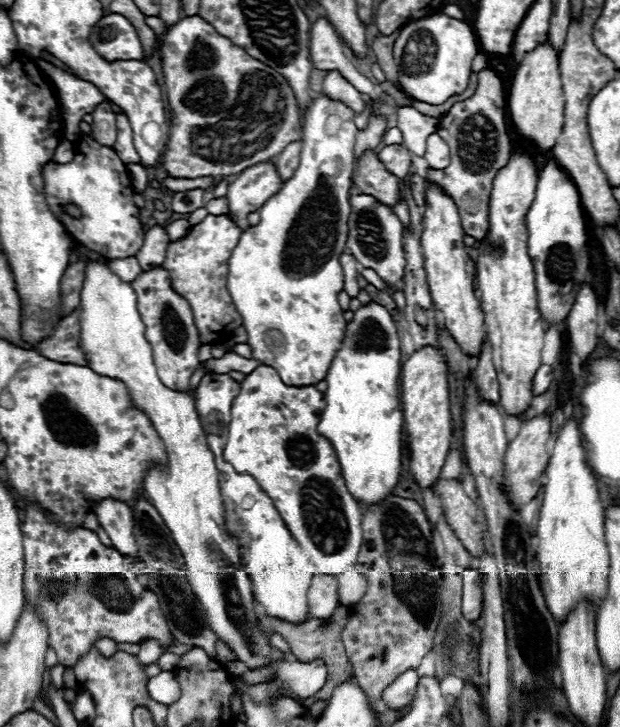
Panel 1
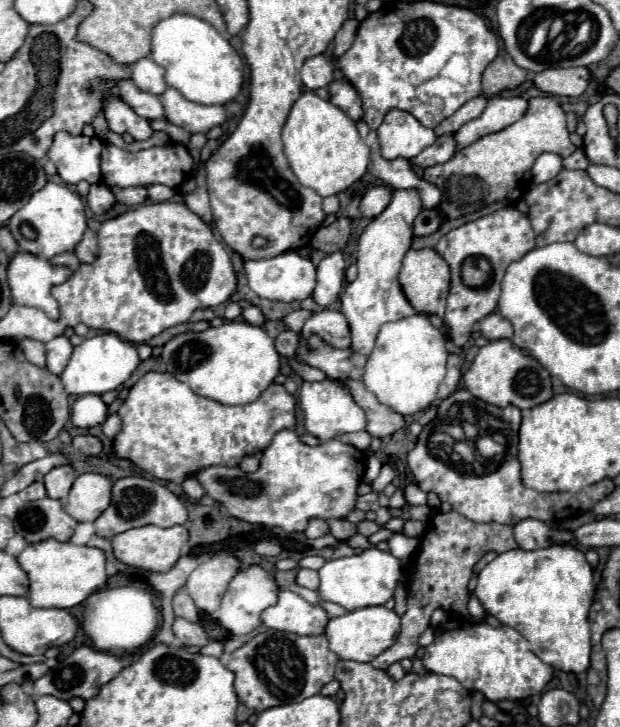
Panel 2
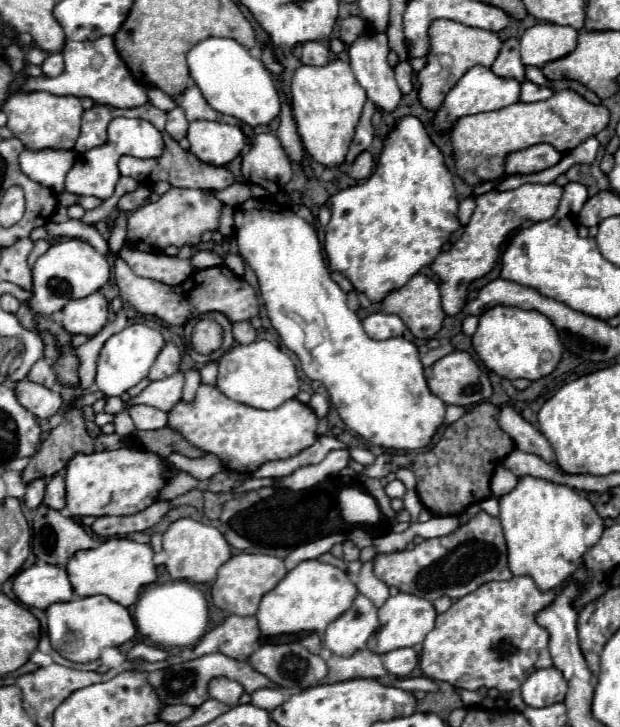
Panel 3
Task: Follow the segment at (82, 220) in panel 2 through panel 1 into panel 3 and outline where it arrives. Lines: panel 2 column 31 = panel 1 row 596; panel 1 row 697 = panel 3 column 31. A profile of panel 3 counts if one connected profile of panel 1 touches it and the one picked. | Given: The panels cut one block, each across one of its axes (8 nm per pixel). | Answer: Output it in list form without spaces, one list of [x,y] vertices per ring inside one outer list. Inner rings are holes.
[[[68,238],[52,244],[46,254],[42,254],[32,268],[32,298],[28,300],[28,308],[34,314],[52,316],[62,310],[72,298],[86,298],[100,290],[110,278],[110,262],[106,256],[98,254],[88,242],[78,238]]]

